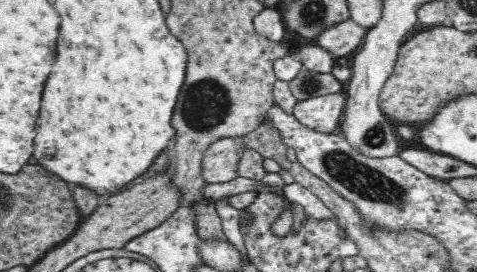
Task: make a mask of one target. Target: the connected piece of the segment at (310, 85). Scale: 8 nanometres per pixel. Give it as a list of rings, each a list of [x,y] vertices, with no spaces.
[[[307,68],[300,69],[300,72],[288,81],[288,84],[297,100],[323,94],[340,93],[342,90],[340,81],[331,72],[319,73]]]

